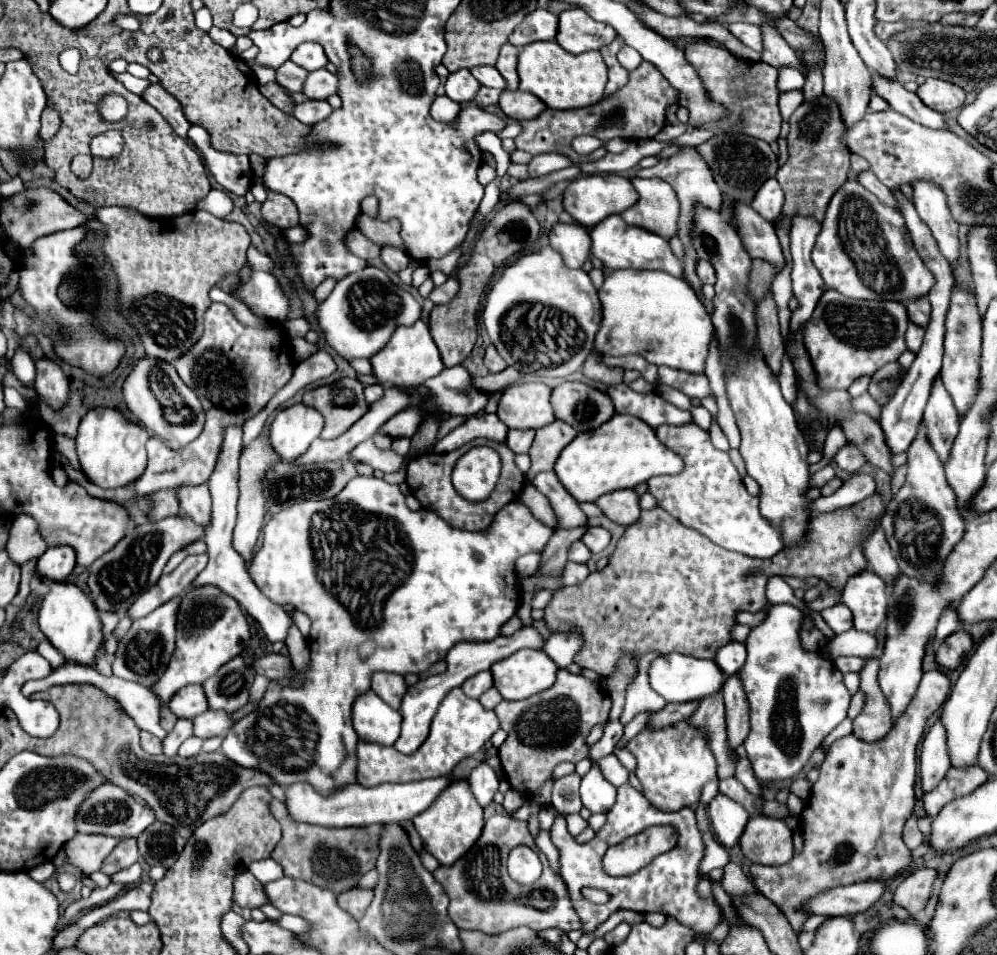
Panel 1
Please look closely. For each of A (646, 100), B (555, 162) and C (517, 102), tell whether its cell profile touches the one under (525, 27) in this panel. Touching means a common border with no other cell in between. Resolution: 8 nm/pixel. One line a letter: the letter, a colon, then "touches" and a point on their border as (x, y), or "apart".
A: apart
B: apart
C: apart

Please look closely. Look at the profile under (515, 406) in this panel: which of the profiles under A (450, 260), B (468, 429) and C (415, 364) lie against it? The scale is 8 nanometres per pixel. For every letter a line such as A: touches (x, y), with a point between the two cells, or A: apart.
A: apart
B: touches (500, 420)
C: apart

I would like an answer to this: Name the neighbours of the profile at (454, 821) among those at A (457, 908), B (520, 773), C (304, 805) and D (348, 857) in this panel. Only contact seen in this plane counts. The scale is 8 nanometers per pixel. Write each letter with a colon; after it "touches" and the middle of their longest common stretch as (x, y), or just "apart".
A: touches (468, 850)
B: apart
C: touches (433, 801)
D: apart

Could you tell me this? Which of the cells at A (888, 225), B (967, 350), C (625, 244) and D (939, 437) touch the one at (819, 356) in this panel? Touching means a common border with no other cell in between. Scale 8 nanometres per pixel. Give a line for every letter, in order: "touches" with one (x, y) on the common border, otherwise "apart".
A: touches (863, 299)
B: apart
C: apart
D: apart

